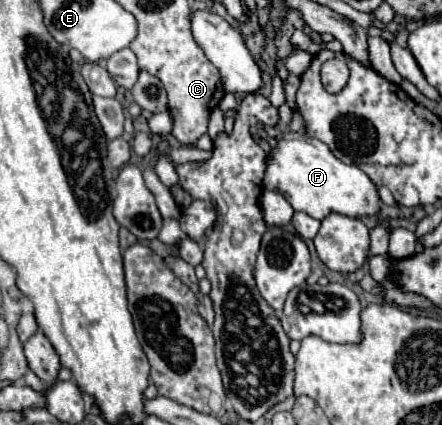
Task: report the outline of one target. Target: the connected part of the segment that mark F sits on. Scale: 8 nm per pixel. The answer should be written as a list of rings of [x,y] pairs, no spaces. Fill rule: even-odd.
[[[284,132],[278,136],[278,146],[272,148],[264,174],[264,188],[280,192],[294,210],[306,212],[316,220],[338,212],[350,218],[376,216],[380,212],[380,194],[376,184],[358,166],[340,162],[324,142],[308,138],[302,132]]]

